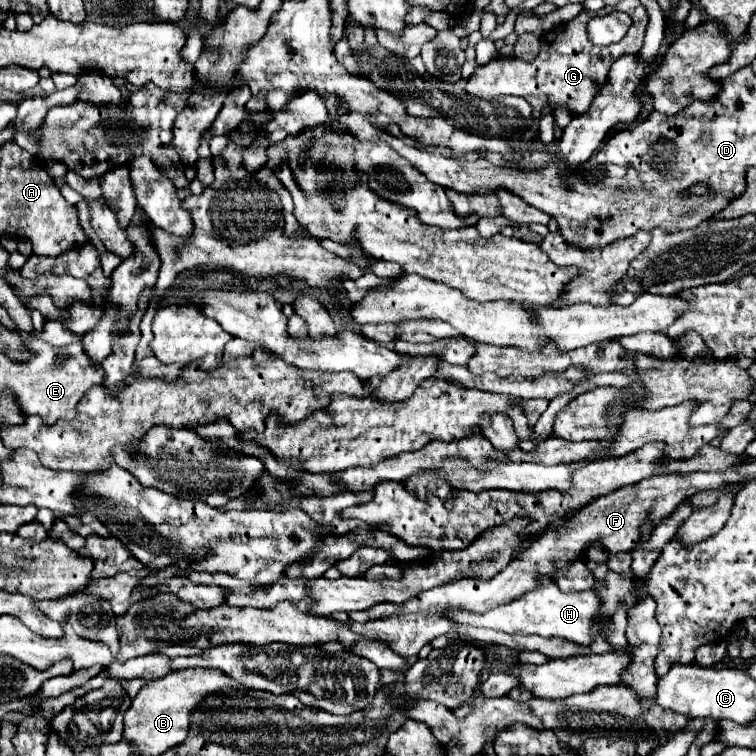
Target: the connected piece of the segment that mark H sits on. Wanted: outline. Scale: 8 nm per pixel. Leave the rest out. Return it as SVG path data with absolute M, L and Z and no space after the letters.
M541 575L541 587L537 591L529 591L521 595L521 599L515 599L513 603L473 613L473 611L445 611L449 619L453 619L459 625L471 625L471 627L487 627L495 631L503 631L509 635L539 635L539 637L563 637L573 643L589 645L591 643L591 629L593 629L593 617L597 609L601 607L601 599L595 591L569 591L563 593L553 579L545 579Z

